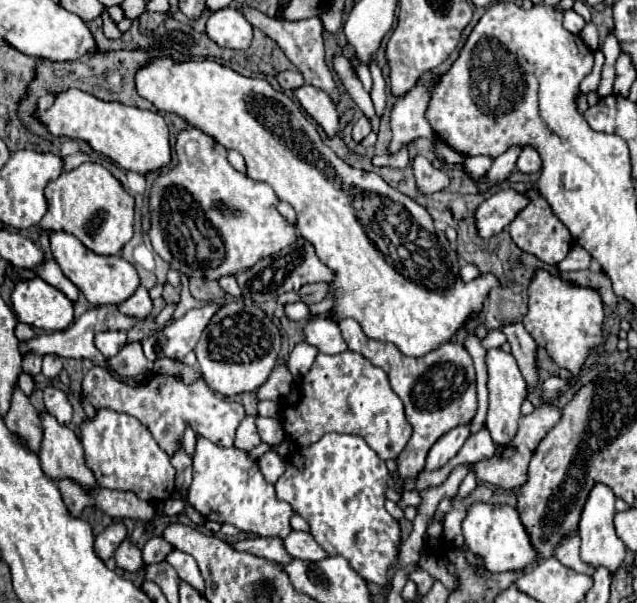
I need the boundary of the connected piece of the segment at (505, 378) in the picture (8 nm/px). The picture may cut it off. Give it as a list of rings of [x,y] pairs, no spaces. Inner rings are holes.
[[[495,347],[487,351],[487,369],[489,369],[489,411],[487,411],[487,429],[491,431],[491,437],[497,445],[505,445],[511,441],[511,437],[517,431],[517,421],[521,417],[521,403],[527,397],[527,385],[521,377],[521,371],[517,369],[517,361],[513,361],[511,353],[505,353],[503,349]]]

